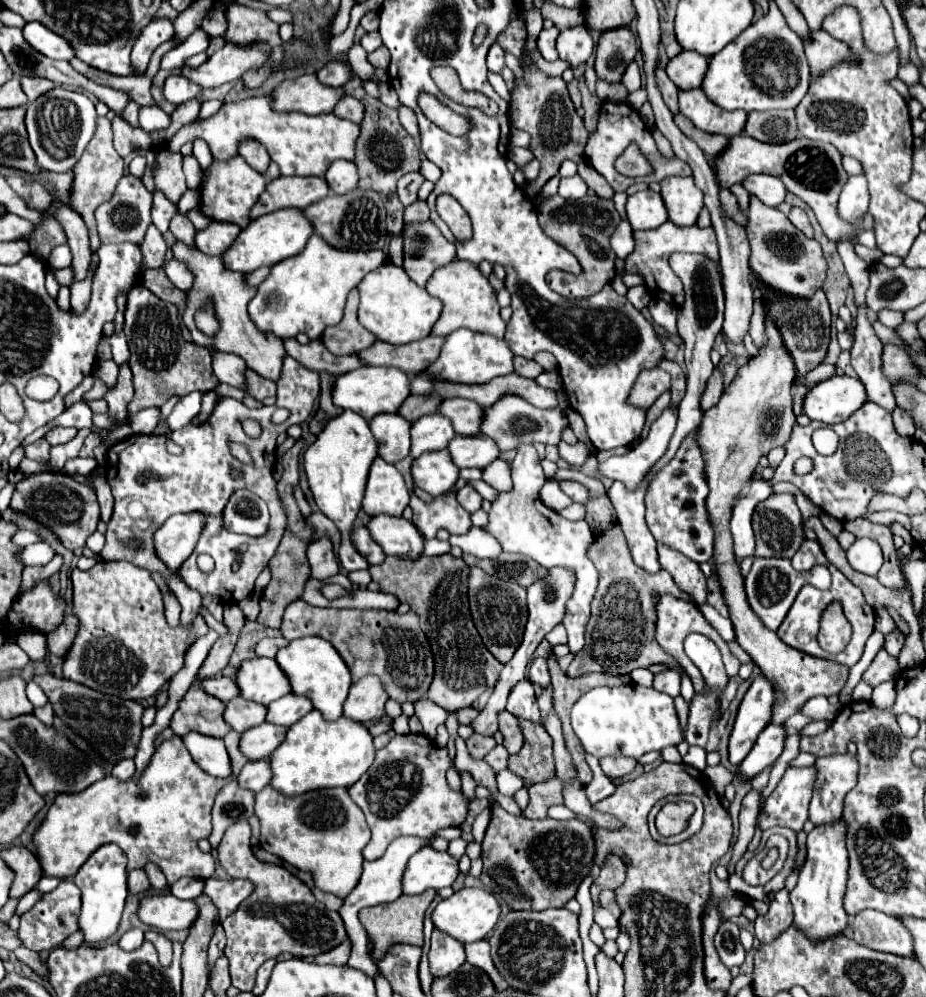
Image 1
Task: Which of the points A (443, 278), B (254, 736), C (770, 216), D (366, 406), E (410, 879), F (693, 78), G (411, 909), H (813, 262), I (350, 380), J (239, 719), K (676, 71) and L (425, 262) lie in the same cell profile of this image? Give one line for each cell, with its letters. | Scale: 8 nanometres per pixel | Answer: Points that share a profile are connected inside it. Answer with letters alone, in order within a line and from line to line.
A
B
C H
D I
E
F K
G
J
L

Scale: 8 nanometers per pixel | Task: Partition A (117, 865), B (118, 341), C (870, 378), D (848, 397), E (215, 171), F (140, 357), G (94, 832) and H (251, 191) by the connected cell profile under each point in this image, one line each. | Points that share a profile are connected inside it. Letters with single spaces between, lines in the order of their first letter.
A
B
C
D
E H
F
G

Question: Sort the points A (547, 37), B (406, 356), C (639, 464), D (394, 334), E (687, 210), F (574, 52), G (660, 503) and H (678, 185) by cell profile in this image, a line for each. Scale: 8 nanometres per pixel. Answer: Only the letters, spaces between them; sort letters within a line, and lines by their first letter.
A
B
C
D
E H
F
G

